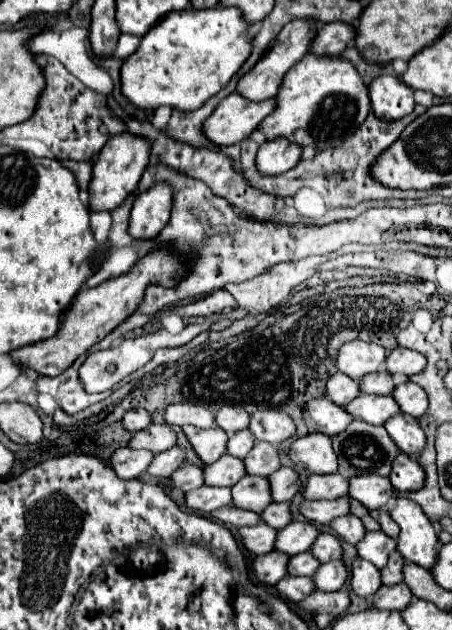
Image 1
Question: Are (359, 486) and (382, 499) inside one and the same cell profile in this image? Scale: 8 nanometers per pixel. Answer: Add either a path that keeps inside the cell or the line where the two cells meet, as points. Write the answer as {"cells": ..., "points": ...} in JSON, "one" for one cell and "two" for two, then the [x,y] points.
{"cells":"one","points":[[371,494]]}

